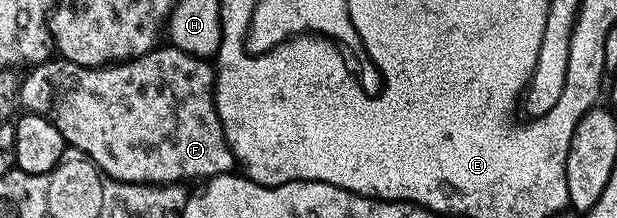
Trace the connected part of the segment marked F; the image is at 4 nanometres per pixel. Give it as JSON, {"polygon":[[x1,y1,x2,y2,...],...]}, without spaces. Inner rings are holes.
{"polygon":[[155,47,151,52,144,53,141,57,136,57,134,61,123,61,116,65,103,65,100,69,88,69,64,59,50,59,41,65,34,65,26,72,29,74,24,74,21,82,20,104,28,112,40,117,46,117,51,123,55,123,55,127,59,127,59,135,63,135,66,146,73,148,74,145,78,154,84,155,90,161,94,161,108,177,114,177,116,181,130,181,140,185,172,185,180,181,189,183,192,177,208,179,230,172,234,168,235,162,233,153,229,150,229,144,225,138,217,108,213,102,214,66,204,57,192,57,191,54,172,47,161,48]]}

